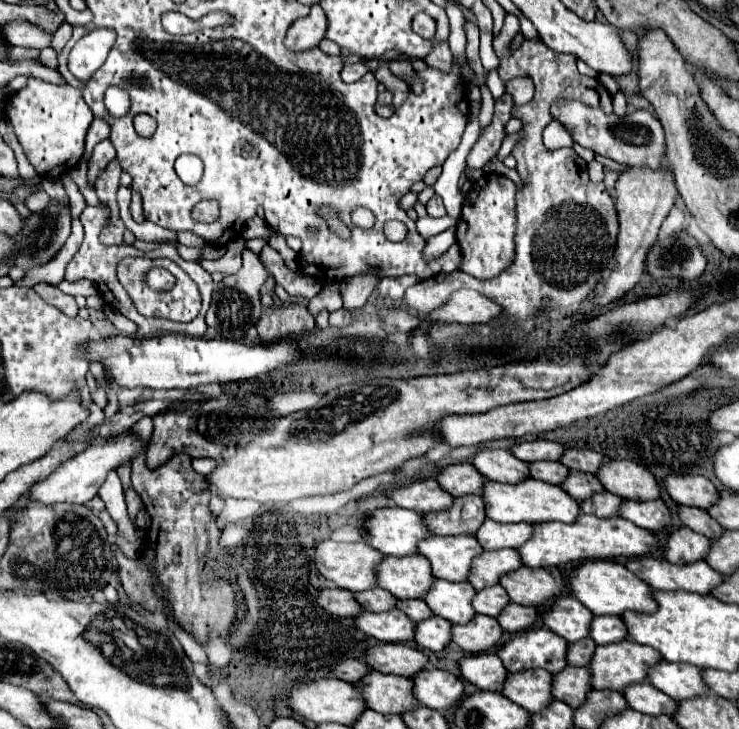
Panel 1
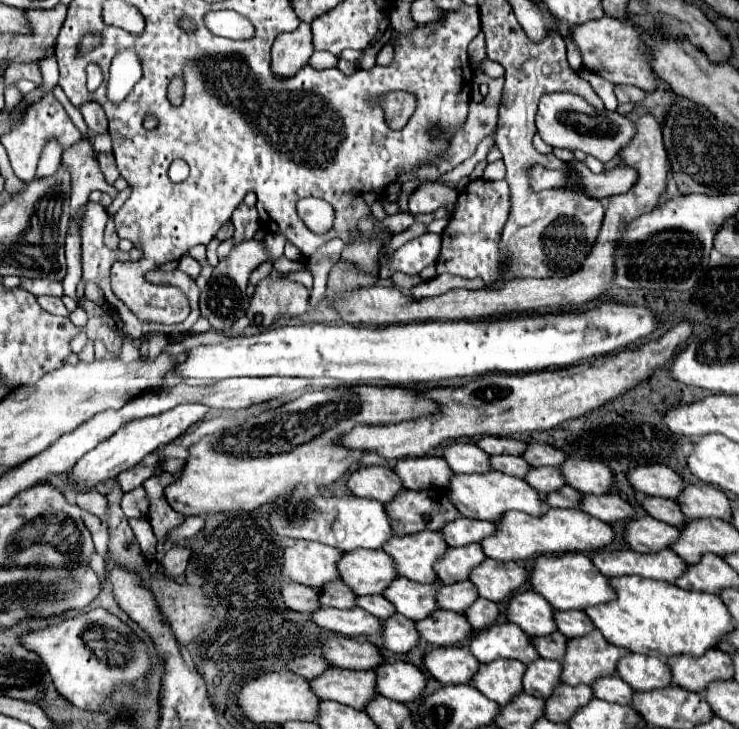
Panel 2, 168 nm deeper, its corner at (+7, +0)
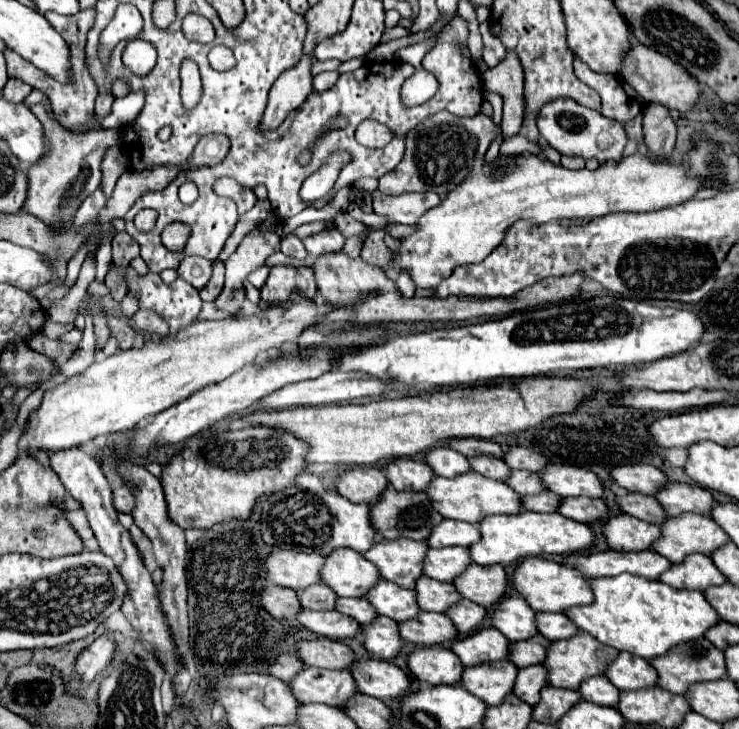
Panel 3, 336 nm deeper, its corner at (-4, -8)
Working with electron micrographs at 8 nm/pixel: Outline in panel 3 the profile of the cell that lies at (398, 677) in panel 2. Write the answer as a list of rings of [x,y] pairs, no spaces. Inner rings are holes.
[[[357,659],[349,673],[355,679],[357,691],[375,699],[395,699],[409,693],[409,677],[395,663],[385,659]]]

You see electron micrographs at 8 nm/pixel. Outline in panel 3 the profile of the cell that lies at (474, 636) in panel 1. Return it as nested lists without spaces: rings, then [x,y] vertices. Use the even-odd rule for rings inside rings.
[[[419,611],[417,617],[399,621],[399,635],[415,645],[441,645],[457,637],[455,625],[443,613]]]

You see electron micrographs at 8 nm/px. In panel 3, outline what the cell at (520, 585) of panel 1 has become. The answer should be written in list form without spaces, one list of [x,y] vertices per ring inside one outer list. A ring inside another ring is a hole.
[[[471,563],[459,577],[453,579],[457,593],[485,609],[499,603],[507,591],[509,577],[501,565],[475,565]]]

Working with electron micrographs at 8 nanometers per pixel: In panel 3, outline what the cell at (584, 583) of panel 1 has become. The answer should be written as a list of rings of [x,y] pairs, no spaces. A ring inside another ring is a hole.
[[[527,557],[523,559],[513,575],[509,577],[511,581],[511,589],[519,593],[521,599],[525,599],[529,603],[529,607],[533,611],[553,611],[559,613],[571,605],[587,605],[593,597],[591,597],[591,587],[587,585],[587,579],[575,571],[575,569],[567,569],[561,563],[555,561],[547,561],[543,557]]]

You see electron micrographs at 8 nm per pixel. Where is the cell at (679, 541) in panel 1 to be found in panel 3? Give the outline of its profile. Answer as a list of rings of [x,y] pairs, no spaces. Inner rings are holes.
[[[619,513],[605,521],[603,525],[605,541],[615,551],[643,551],[659,537],[659,527],[631,515]]]

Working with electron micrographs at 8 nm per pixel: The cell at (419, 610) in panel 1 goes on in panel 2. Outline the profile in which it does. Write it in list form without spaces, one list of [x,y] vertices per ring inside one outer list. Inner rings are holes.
[[[364,595],[364,597],[358,597],[356,599],[356,605],[366,609],[368,613],[380,617],[380,619],[386,619],[386,617],[392,617],[396,613],[396,607],[392,605],[392,601],[384,601],[384,597],[380,595]]]

